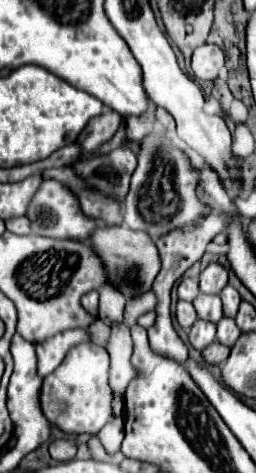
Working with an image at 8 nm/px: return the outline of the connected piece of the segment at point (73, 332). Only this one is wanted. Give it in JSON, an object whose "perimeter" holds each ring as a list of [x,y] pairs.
{"perimeter":[[[76,327],[76,329],[66,329],[64,333],[56,333],[48,337],[48,341],[36,343],[36,355],[38,355],[38,377],[46,379],[66,357],[66,353],[80,345],[88,343],[90,335],[88,329]]]}

